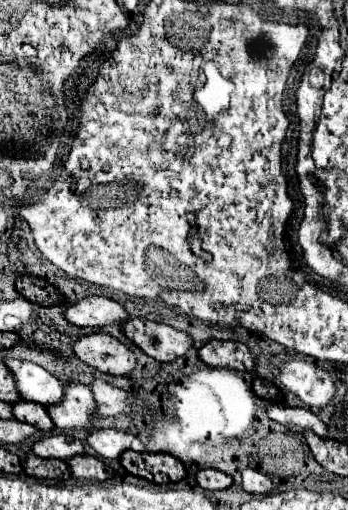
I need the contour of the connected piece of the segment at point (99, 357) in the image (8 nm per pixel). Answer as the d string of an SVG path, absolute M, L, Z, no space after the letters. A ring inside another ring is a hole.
M94 332L82 336L72 344L72 350L88 366L112 376L126 376L136 366L134 354L110 334Z

